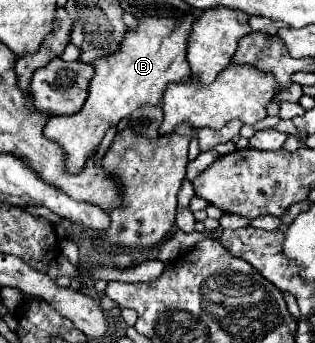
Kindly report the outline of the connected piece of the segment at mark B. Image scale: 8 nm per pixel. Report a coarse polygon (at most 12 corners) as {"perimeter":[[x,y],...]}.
{"perimeter":[[141,16],[43,130],[79,172],[105,132],[189,78],[195,16]]}

